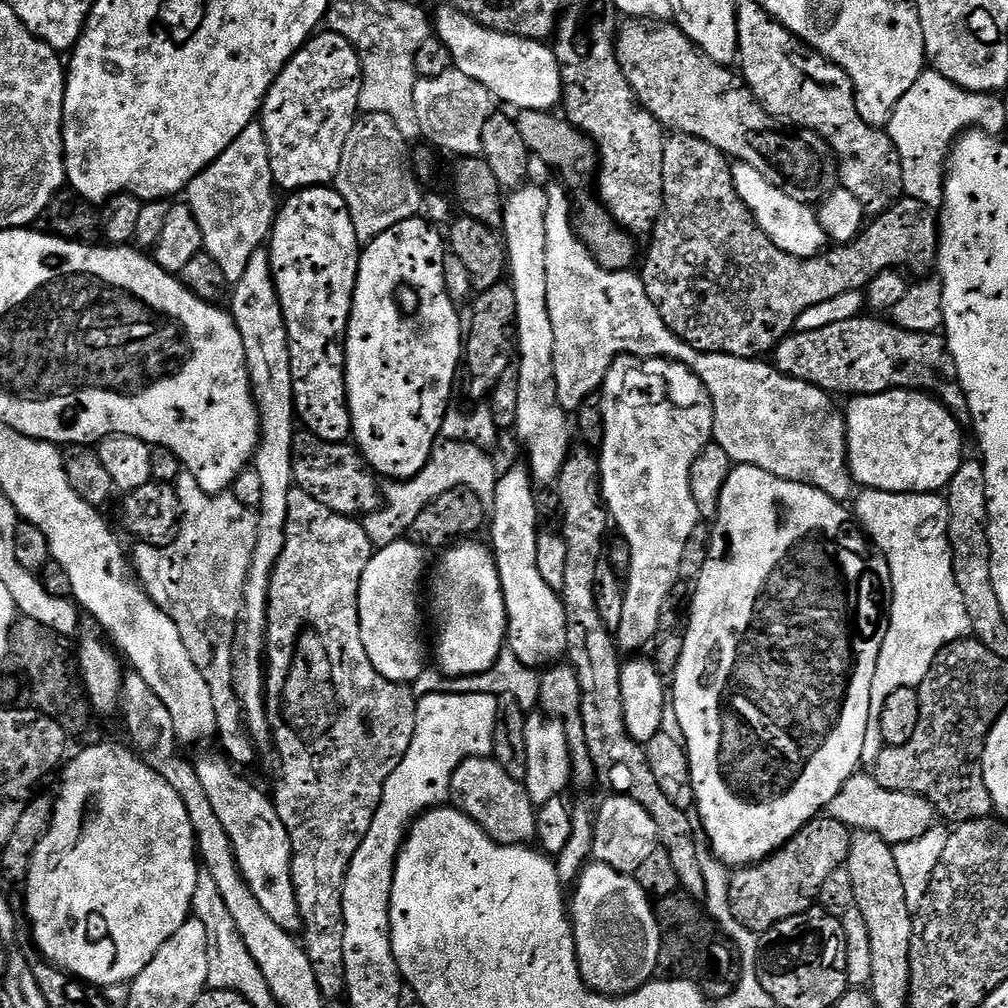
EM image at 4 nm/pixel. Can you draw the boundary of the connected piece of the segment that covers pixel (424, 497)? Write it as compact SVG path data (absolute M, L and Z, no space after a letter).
M451 438L437 439L424 469L412 480L393 483L392 489L389 492L387 489L383 497L382 506L363 517L362 523L373 547L385 548L395 540L405 539L411 533L414 518L418 518L418 514L422 514L422 510L426 510L426 506L430 506L434 498L446 494L446 490L469 488L474 490L474 494L478 494L484 505L491 505L496 493L498 471L496 472L495 462L488 456L491 455L477 444Z

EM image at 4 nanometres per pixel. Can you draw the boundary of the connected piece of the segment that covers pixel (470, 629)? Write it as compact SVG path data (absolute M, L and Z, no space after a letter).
M456 542L451 545L443 553L444 556L436 564L436 569L431 569L430 572L430 583L426 588L426 608L432 611L432 620L430 616L430 624L436 627L436 660L435 663L438 665L440 671L445 672L448 676L473 676L479 672L485 672L490 670L494 666L494 662L499 658L500 653L505 651L506 648L506 637L508 635L508 615L504 612L504 595L500 589L500 579L496 573L496 557L492 555L491 551L487 547L484 548L480 544L472 544L476 542Z

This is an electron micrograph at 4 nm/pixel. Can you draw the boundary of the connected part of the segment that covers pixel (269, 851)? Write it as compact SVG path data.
M217 756L197 759L196 773L206 789L206 798L210 798L222 826L226 826L226 834L230 834L240 873L244 875L254 898L258 898L262 910L270 914L271 920L282 926L282 930L299 933L302 921L292 881L292 843L286 826L282 826L282 818L278 818L273 797L252 788L251 782L243 780L227 759Z

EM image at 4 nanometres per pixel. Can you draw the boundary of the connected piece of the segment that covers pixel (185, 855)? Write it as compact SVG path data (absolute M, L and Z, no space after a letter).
M96 744L85 752L73 755L63 769L64 777L60 780L60 793L55 793L52 806L52 825L46 830L42 842L32 855L30 870L24 892L24 904L28 907L28 920L32 923L32 940L41 957L49 964L55 964L63 972L83 980L89 986L100 984L127 985L142 972L152 958L180 926L190 918L194 886L198 886L198 878L202 871L202 864L196 851L196 835L194 826L190 822L190 814L186 814L186 806L178 793L166 782L166 778L159 776L145 760L140 759L131 747L123 748L120 744Z

